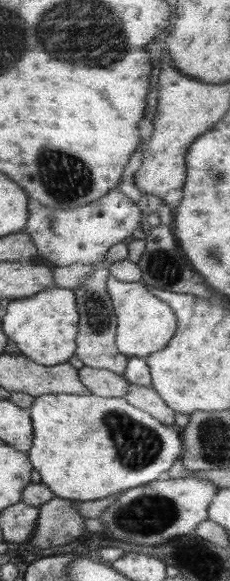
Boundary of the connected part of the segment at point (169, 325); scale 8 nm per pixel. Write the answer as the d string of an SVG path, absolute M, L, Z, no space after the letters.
M109 276L108 291L116 307L118 316L118 336L116 343L123 354L141 359L149 359L153 352L163 351L176 336L178 318L173 307L151 292L145 283L123 282L115 276Z

